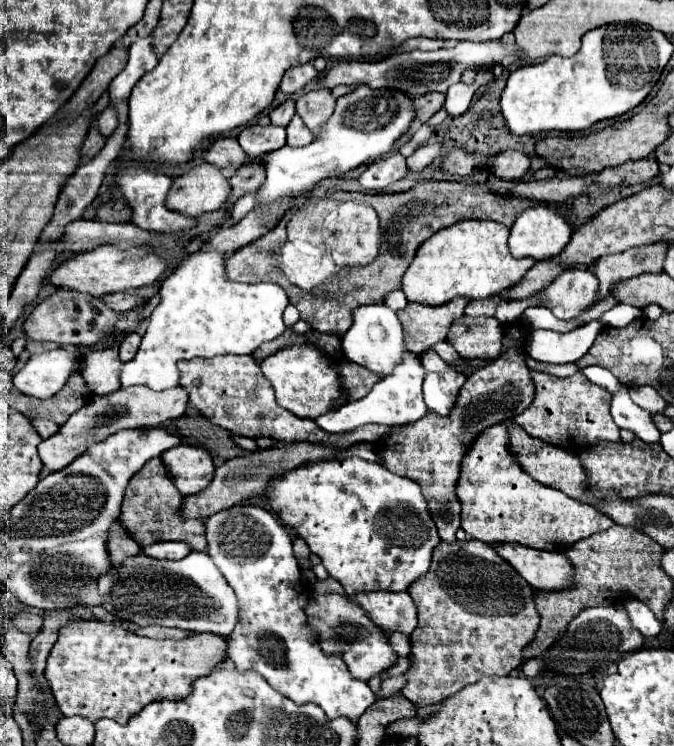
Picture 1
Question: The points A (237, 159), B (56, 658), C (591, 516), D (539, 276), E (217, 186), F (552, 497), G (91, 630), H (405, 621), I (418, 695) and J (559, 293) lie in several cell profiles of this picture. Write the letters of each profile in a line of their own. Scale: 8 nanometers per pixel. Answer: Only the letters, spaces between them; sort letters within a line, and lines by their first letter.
A
B G
C F
D
E
H
I
J

